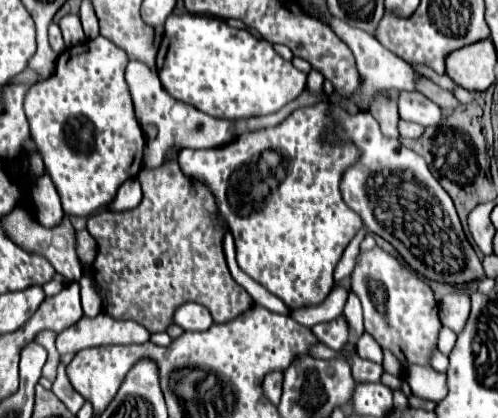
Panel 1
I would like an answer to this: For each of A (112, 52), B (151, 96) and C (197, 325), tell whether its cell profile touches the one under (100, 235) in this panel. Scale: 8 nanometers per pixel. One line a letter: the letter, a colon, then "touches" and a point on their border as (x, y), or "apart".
A: touches (97, 210)
B: touches (154, 167)
C: touches (196, 303)

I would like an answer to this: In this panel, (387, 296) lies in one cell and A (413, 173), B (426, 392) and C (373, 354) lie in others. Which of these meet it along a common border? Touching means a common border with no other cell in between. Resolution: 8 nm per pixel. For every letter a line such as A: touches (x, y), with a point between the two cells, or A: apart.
A: touches (420, 274)
B: touches (417, 364)
C: touches (374, 339)

